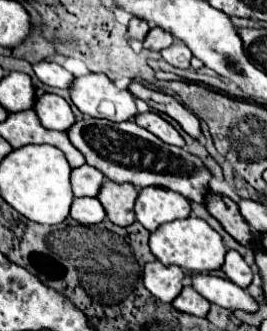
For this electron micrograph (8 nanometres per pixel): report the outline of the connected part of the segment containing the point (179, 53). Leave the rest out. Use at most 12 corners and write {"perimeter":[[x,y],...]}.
{"perimeter":[[184,43],[162,49],[164,61],[178,69],[190,67],[192,51]]}

